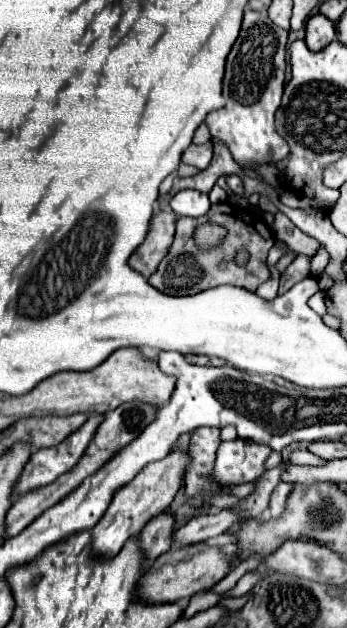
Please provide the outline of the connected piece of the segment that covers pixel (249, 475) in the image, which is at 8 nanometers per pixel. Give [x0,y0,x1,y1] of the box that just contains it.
[215,439,271,485]

